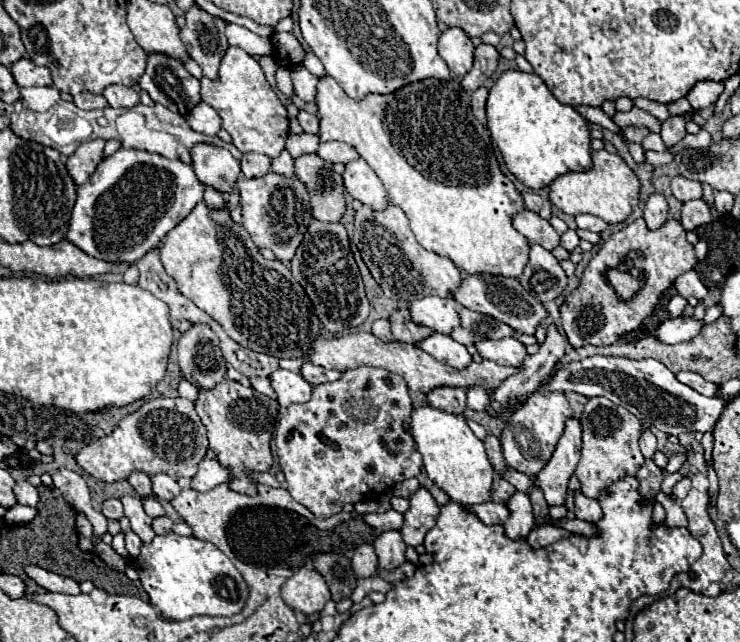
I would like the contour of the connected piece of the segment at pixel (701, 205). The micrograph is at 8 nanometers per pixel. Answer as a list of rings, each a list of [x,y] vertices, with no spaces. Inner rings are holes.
[[[688,200],[682,204],[682,210],[680,210],[680,224],[686,232],[690,230],[696,230],[698,226],[704,226],[712,222],[712,216],[710,216],[710,208],[704,200]]]

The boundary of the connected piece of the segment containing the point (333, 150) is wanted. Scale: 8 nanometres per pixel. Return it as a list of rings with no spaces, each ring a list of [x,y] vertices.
[[[326,142],[326,144],[320,144],[316,154],[324,162],[330,162],[330,164],[336,164],[336,162],[348,164],[348,162],[358,158],[358,152],[350,144],[346,144],[346,142]]]

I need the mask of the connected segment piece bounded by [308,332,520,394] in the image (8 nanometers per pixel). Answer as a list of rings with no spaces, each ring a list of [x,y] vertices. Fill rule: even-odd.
[[[366,332],[346,334],[346,336],[338,336],[338,338],[316,338],[314,344],[312,344],[312,350],[308,352],[308,358],[310,358],[312,364],[332,368],[332,370],[338,370],[338,372],[346,372],[346,370],[352,370],[356,366],[384,368],[388,372],[394,372],[394,374],[402,376],[410,390],[424,392],[424,394],[428,394],[434,388],[440,388],[440,386],[456,386],[456,388],[464,388],[464,390],[468,390],[472,386],[480,386],[488,392],[494,392],[508,376],[520,372],[518,366],[516,368],[514,366],[500,366],[500,364],[490,362],[490,360],[484,360],[480,364],[472,362],[468,368],[456,370],[456,368],[452,368],[444,362],[438,362],[436,358],[432,358],[430,354],[426,354],[424,350],[420,350],[414,344],[382,342],[374,334],[366,334]]]

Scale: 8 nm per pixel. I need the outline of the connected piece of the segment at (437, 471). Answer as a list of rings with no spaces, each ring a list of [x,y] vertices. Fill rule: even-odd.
[[[422,406],[412,412],[410,428],[416,440],[416,448],[424,458],[424,470],[428,478],[438,484],[450,496],[452,502],[460,506],[472,506],[492,500],[490,490],[494,470],[486,456],[484,444],[468,428],[464,416],[454,416],[444,410]]]

